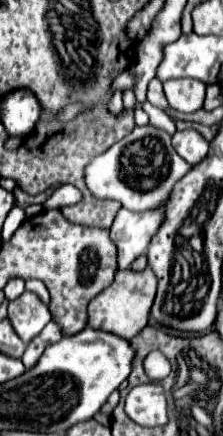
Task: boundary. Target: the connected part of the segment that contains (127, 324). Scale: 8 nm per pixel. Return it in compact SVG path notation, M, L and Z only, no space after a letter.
M146 267L144 271L118 271L114 283L108 289L104 289L104 293L100 293L96 299L92 299L92 305L88 307L88 325L94 329L108 329L110 333L132 339L148 325L150 309L156 297L156 287L158 277L152 273L150 267Z

